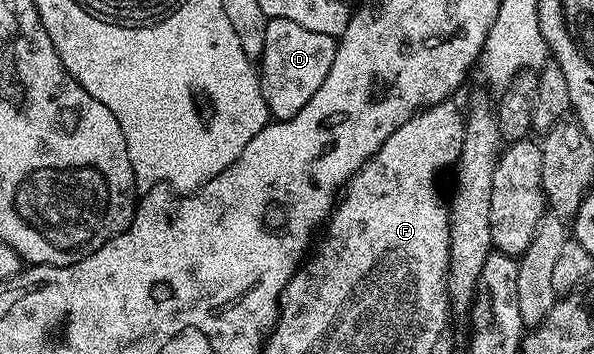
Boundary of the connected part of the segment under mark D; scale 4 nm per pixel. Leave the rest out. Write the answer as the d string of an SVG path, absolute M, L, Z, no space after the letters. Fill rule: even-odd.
M267 19L264 29L264 49L260 56L260 86L262 96L275 120L291 119L312 101L316 89L324 85L338 48L335 36L312 33L296 21Z

